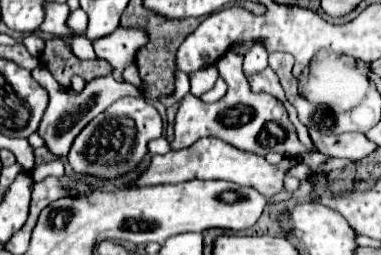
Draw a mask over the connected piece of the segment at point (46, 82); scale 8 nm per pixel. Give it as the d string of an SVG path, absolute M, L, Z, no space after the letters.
M33 71L33 77L35 81L45 87L45 91L49 93L49 107L41 119L41 125L39 125L39 135L45 139L45 145L51 149L51 153L55 153L57 157L63 157L69 153L69 147L73 143L73 139L81 133L81 129L91 121L95 119L99 113L103 113L109 105L113 105L117 99L121 97L141 97L141 89L133 87L131 83L123 83L123 81L117 81L113 77L99 77L99 79L93 79L85 85L85 89L81 93L75 93L73 89L65 89L61 87L49 71Z

